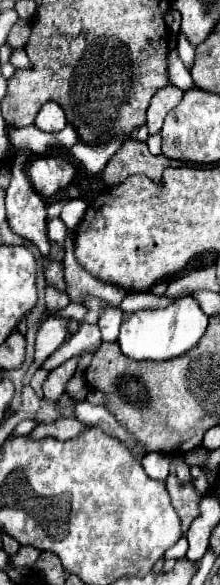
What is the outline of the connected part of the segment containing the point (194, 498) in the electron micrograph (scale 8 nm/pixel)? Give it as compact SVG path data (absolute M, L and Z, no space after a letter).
M169 474L169 478L165 480L165 486L167 486L171 502L181 518L181 532L185 534L189 524L195 520L195 516L199 516L199 500L203 498L203 494L195 490L193 480L181 484L175 474Z

